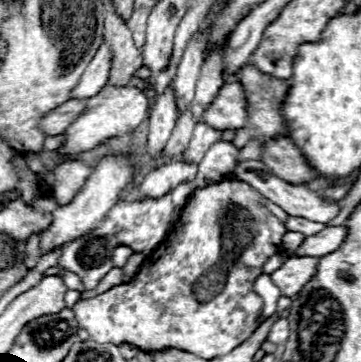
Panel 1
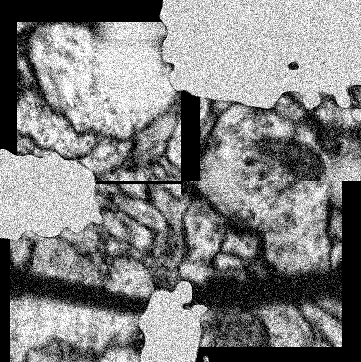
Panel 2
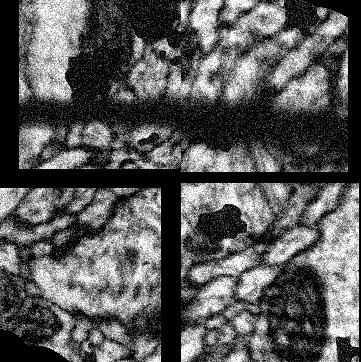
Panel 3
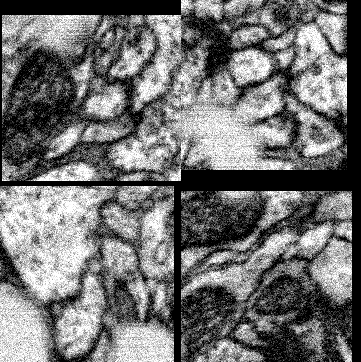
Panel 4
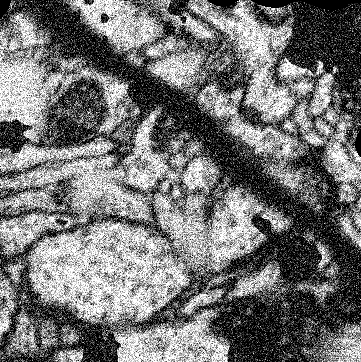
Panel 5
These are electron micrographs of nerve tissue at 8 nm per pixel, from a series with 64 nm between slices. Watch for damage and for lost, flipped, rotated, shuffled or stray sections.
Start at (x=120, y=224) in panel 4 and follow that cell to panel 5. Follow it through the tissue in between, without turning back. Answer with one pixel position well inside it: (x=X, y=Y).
(x=170, y=218)

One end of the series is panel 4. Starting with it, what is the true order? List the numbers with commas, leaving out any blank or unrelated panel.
4, 5, 3, 2, 1

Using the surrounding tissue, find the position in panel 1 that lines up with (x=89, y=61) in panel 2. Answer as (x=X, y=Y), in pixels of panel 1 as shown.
(x=360, y=79)

